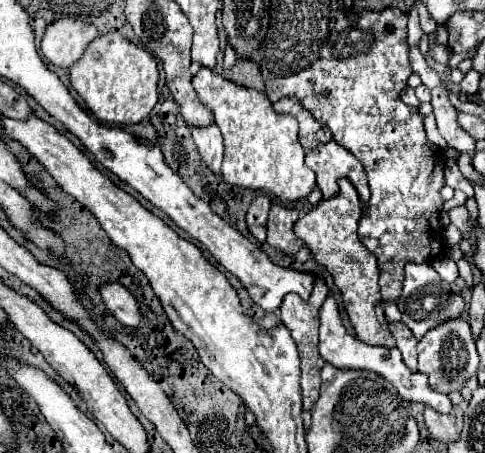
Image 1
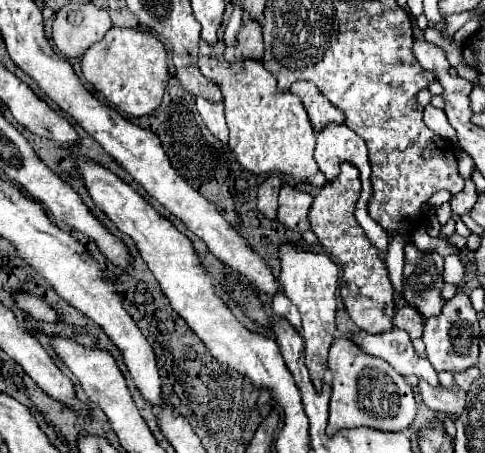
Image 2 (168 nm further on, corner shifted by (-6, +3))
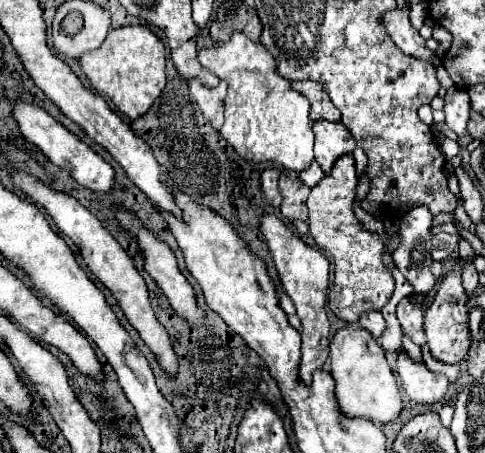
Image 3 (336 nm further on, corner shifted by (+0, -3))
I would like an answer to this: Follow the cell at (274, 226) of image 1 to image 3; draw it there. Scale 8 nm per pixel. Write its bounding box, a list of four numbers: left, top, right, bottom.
[280,171,310,219]

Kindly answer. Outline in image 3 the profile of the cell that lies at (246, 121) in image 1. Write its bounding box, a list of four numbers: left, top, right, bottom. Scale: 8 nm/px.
[198,33,314,171]

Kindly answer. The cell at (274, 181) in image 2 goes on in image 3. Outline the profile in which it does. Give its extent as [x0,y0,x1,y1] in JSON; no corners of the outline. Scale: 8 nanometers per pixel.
[260,169,282,207]

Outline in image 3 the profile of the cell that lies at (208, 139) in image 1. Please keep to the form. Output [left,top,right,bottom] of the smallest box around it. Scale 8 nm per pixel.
[188,79,228,129]

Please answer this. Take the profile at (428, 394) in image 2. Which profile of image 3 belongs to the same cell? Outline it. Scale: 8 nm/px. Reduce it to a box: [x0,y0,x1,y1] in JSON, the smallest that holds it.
[396,351,448,403]

